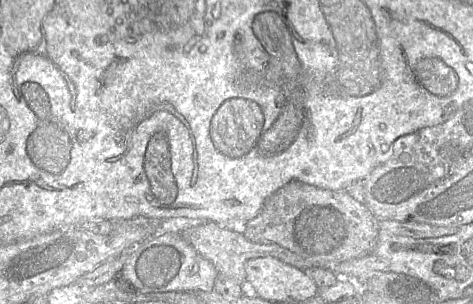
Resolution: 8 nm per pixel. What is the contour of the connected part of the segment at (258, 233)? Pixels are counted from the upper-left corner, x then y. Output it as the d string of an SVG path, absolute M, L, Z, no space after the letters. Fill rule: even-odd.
M293 181L266 199L257 216L246 222L243 236L254 243L279 245L310 260L314 267L331 267L370 254L377 243L379 233L379 220L365 204L355 200L346 190L329 190Z

